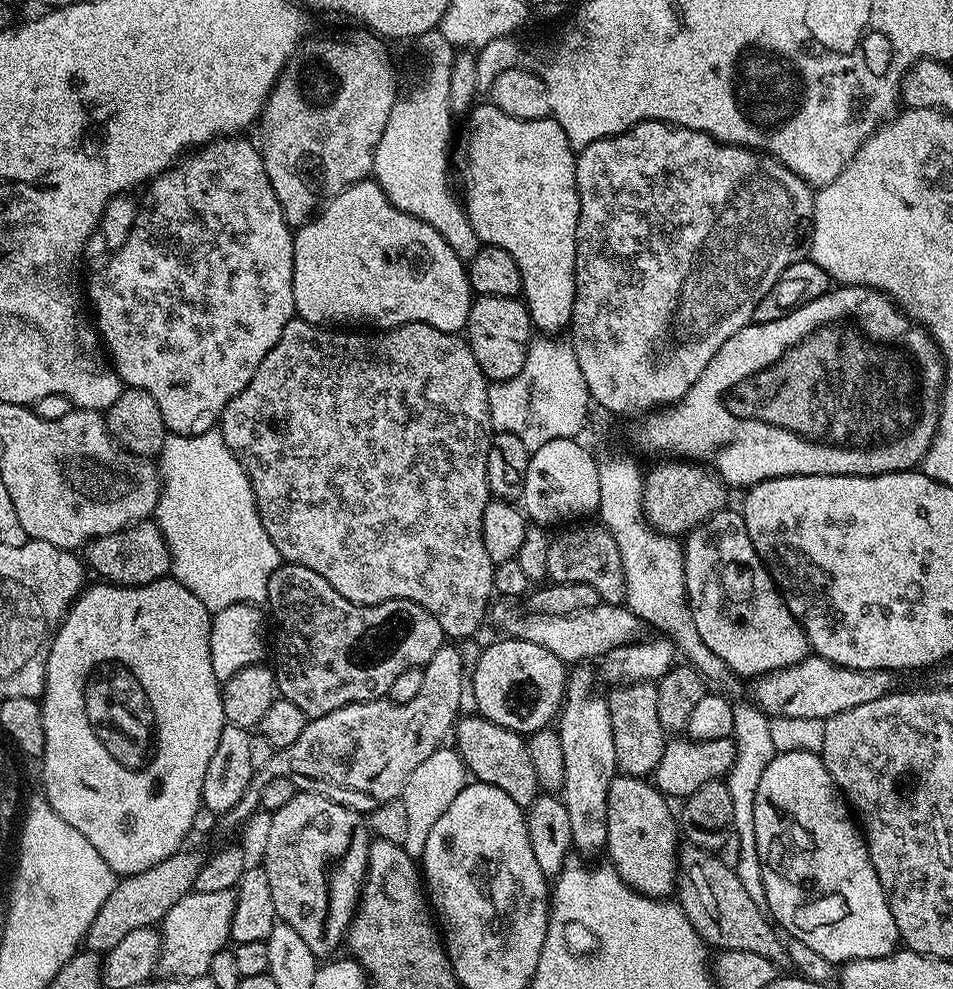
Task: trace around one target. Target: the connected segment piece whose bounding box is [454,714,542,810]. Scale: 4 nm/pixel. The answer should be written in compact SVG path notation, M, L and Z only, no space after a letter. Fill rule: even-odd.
M472 714L459 719L454 727L454 747L464 759L464 767L472 772L481 784L498 786L505 794L510 794L518 806L527 810L540 795L538 774L534 774L534 762L530 762L528 741L519 732L511 732L508 728L498 726L494 722Z

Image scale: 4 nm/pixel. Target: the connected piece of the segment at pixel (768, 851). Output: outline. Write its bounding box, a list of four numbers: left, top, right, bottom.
[754,752,900,966]

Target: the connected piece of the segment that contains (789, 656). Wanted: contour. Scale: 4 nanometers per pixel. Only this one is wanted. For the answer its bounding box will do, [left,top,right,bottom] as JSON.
[682,510,810,678]

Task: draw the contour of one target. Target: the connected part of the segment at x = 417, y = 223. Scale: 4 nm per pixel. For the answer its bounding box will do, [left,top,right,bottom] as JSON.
[292,179,474,334]

